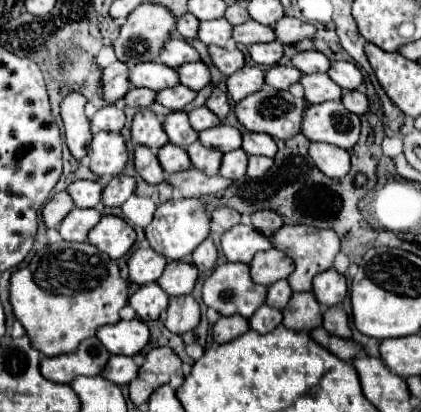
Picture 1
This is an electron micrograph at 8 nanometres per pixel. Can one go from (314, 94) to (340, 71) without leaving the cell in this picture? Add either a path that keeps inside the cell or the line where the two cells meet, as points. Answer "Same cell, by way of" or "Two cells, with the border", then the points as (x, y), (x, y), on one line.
Two cells, with the border (327, 73), (331, 77), (331, 80), (335, 82), (337, 86), (340, 86), (344, 91)

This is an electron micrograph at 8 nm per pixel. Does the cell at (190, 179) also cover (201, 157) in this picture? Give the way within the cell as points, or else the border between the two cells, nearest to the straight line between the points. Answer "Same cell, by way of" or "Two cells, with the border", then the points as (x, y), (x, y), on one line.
Two cells, with the border (192, 167), (202, 170), (202, 173), (208, 175), (215, 175), (220, 173)

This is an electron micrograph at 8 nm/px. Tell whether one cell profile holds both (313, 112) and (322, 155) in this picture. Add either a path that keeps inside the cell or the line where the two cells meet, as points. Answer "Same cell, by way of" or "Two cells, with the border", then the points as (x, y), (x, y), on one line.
Two cells, with the border (312, 142), (328, 142), (329, 144), (333, 144), (333, 146), (338, 146), (339, 148), (343, 148), (343, 150), (349, 151)

